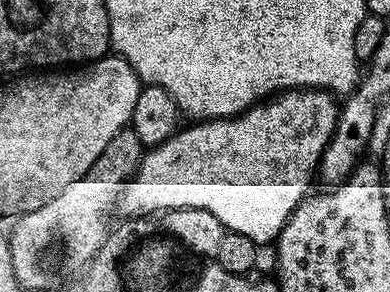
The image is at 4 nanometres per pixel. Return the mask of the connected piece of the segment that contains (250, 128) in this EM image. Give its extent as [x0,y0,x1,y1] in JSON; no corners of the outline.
[119,89,339,245]

